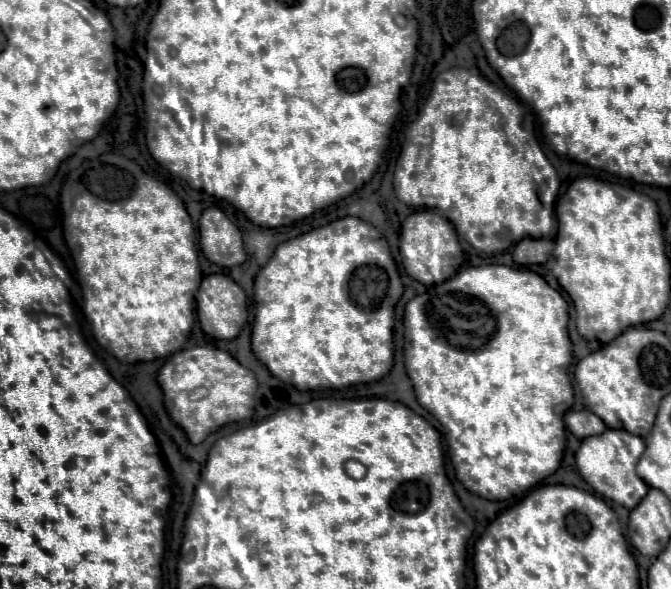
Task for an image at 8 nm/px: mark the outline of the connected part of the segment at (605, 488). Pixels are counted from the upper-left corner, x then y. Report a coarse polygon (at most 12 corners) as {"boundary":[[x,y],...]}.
{"boundary":[[608,428],[582,440],[576,466],[604,498],[632,510],[648,492],[644,440]]}

